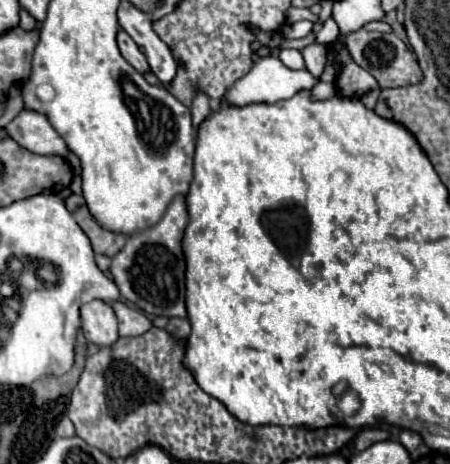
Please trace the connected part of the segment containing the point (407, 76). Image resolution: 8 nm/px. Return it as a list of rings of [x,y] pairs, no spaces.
[[[357,31],[351,33],[347,39],[347,49],[353,57],[353,61],[357,65],[361,65],[365,71],[369,71],[381,89],[391,89],[391,87],[405,87],[405,85],[417,85],[423,81],[423,71],[413,55],[413,51],[409,49],[409,45],[405,41],[401,41],[397,35],[393,33],[377,33],[377,31]]]

